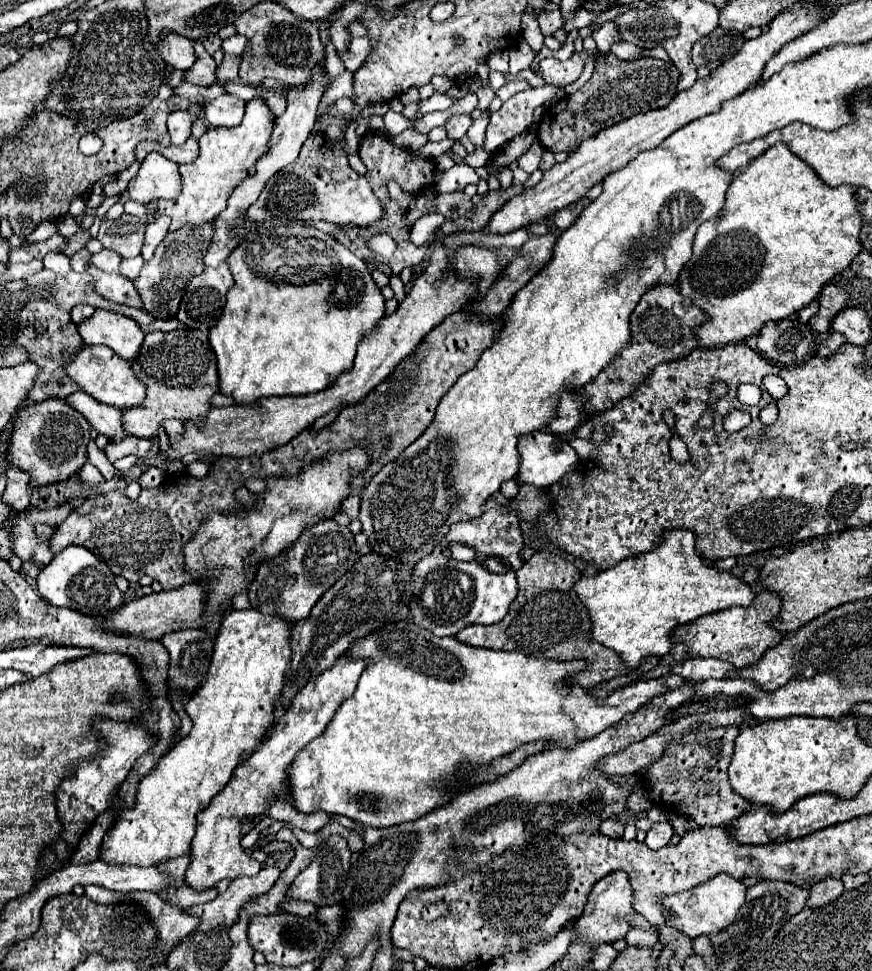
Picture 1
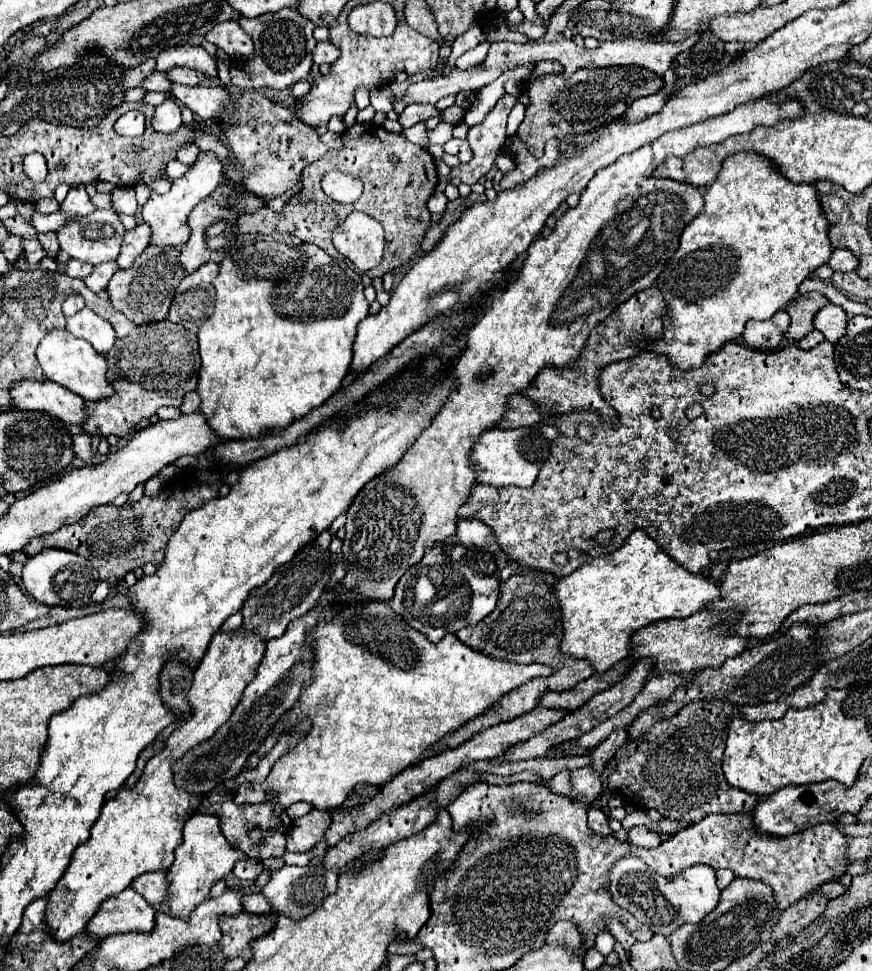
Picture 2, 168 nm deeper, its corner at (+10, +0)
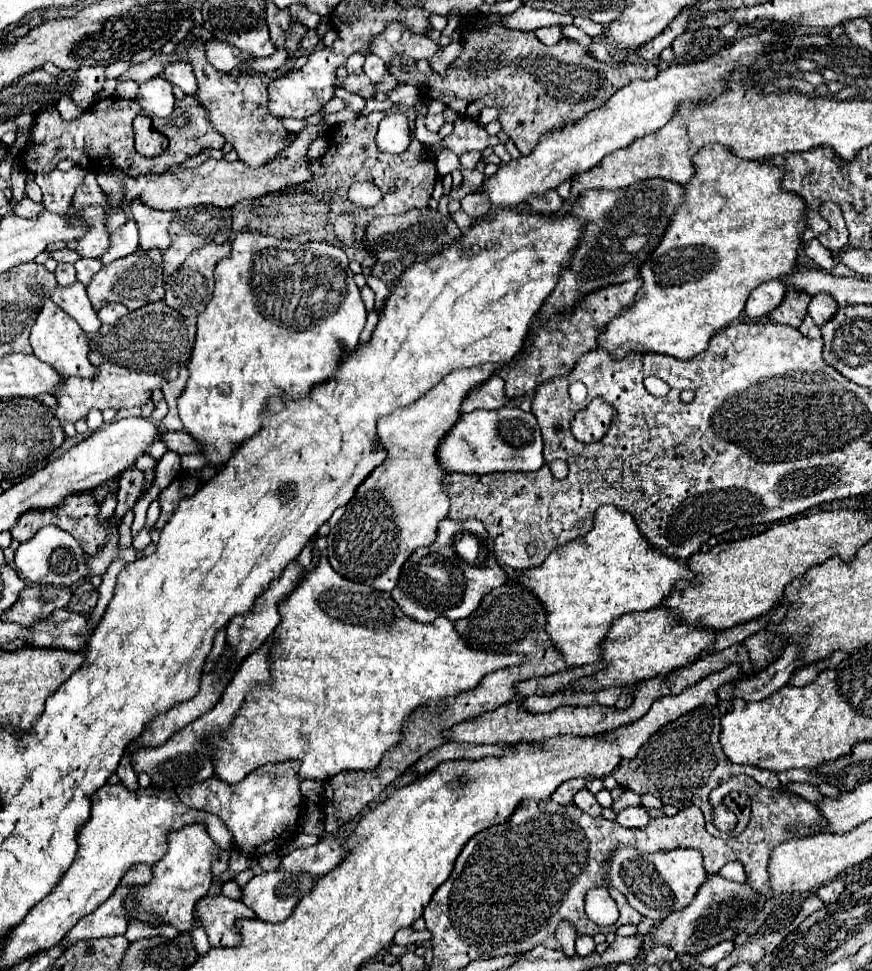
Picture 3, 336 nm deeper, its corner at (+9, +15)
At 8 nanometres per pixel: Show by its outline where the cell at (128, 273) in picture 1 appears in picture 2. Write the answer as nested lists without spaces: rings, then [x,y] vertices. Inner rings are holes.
[[[108,261],[108,263],[102,263],[102,265],[96,265],[94,267],[94,273],[90,277],[86,277],[86,285],[92,289],[92,291],[102,291],[110,277],[118,271],[118,263],[116,261]]]

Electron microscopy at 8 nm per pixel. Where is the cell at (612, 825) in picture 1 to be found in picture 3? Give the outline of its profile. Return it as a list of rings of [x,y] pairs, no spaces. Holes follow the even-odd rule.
[[[579,790],[573,798],[573,804],[579,806],[583,812],[587,812],[589,816],[601,816],[601,806],[599,802],[595,800],[595,796],[589,792],[589,790]]]

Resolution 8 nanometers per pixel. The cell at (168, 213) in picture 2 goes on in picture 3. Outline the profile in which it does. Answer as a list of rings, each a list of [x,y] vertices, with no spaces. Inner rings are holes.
[[[131,202],[129,204],[131,220],[139,228],[139,248],[141,250],[153,250],[159,248],[161,252],[169,248],[171,236],[167,232],[169,220],[173,220],[175,212],[163,212],[147,208],[143,202]]]

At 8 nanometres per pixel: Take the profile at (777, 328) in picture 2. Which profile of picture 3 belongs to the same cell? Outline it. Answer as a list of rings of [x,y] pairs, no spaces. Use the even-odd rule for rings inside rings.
[[[769,280],[769,282],[763,282],[761,286],[757,286],[751,294],[749,294],[749,304],[745,306],[745,312],[749,318],[757,320],[757,318],[763,318],[767,312],[775,310],[781,300],[785,296],[785,290],[783,290],[783,284],[781,280]]]

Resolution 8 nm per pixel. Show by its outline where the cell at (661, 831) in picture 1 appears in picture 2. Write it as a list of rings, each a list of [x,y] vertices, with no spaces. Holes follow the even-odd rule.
[[[634,827],[628,831],[628,841],[644,849],[654,849],[660,845],[660,835],[648,827]]]

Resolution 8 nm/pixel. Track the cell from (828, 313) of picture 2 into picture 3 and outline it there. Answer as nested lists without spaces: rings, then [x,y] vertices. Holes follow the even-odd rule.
[[[815,294],[809,302],[809,308],[807,308],[807,314],[813,318],[813,322],[817,326],[825,324],[827,318],[831,318],[835,312],[837,312],[837,304],[835,304],[835,298],[833,296],[827,296],[827,294]]]

